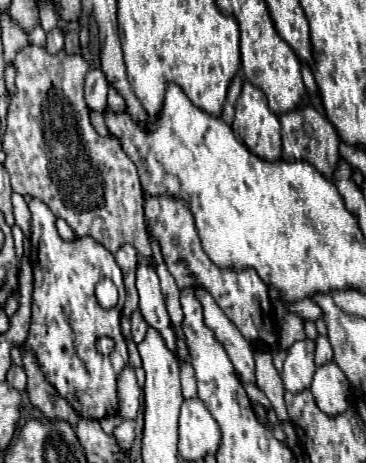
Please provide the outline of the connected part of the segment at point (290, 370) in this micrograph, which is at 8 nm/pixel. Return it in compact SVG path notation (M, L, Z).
M298 340L288 348L288 356L284 360L284 370L282 370L282 380L284 388L292 394L302 392L310 388L312 376L314 376L314 340Z

